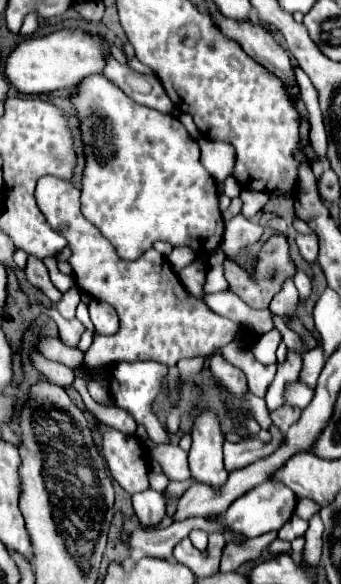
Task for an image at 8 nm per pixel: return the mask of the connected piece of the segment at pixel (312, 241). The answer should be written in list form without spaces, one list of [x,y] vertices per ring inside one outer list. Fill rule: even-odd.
[[[298,234],[296,244],[298,244],[298,250],[300,250],[300,254],[302,254],[302,258],[306,262],[314,262],[316,260],[316,256],[318,256],[318,238],[314,234],[312,236]]]

